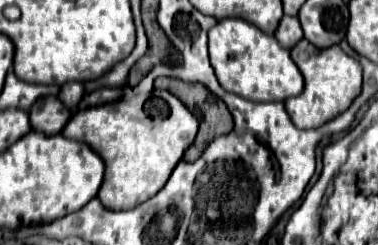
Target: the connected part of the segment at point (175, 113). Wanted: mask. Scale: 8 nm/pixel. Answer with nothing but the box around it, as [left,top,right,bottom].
[61,89,199,209]

